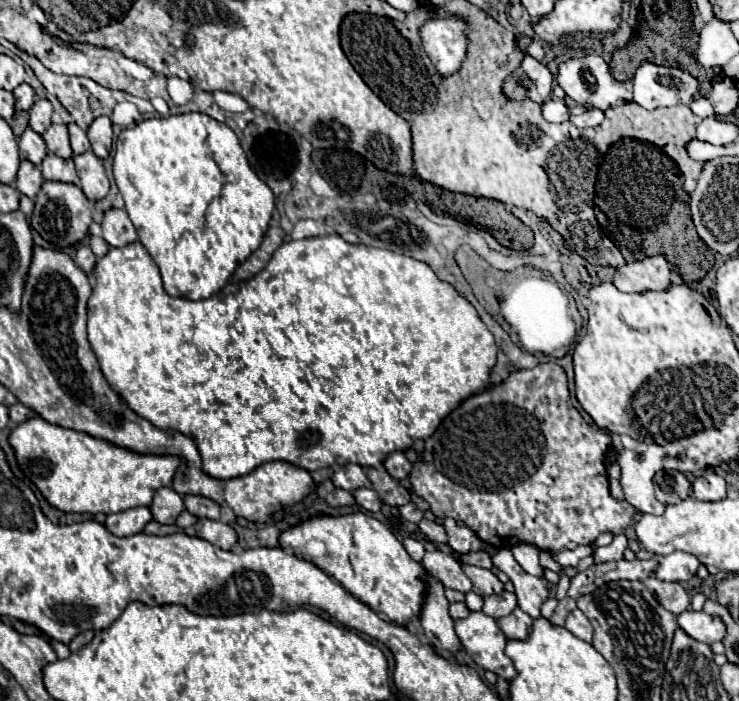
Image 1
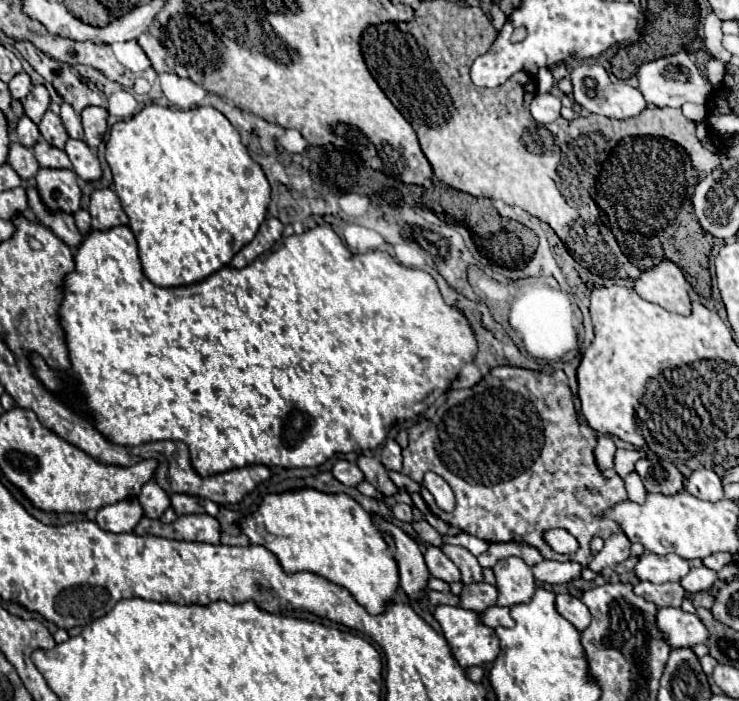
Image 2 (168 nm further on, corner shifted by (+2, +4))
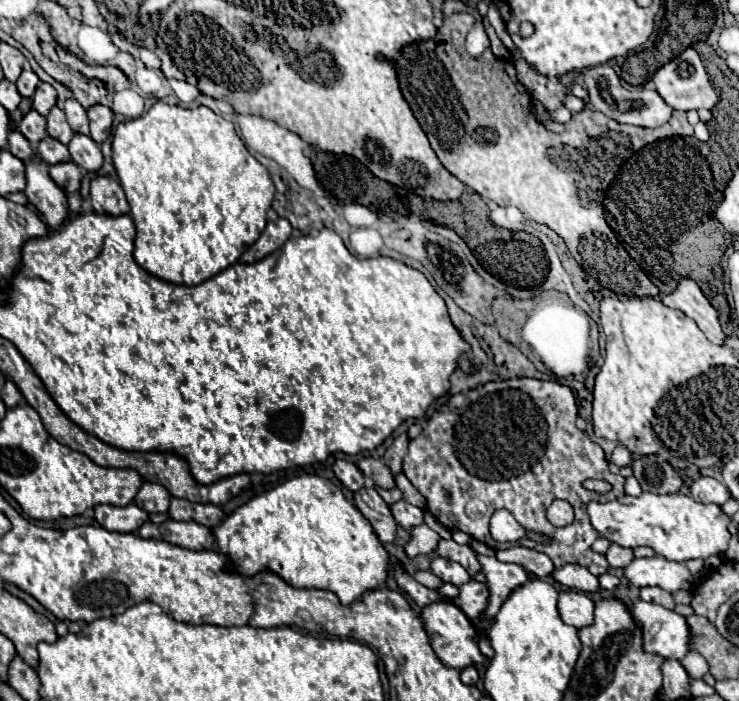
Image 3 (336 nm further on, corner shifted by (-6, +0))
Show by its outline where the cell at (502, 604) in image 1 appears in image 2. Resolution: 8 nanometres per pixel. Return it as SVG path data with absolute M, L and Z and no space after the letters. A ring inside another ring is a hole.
M489 583L463 585L463 591L459 595L459 605L463 609L469 609L475 613L485 611L487 607L495 605L495 601L497 601L497 589Z

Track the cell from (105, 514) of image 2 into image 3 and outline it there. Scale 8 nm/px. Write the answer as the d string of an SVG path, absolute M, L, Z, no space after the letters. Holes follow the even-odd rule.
M129 503L125 507L115 505L97 505L95 507L95 519L101 527L107 531L119 531L119 533L137 533L139 527L149 519L147 511L137 507L135 503Z

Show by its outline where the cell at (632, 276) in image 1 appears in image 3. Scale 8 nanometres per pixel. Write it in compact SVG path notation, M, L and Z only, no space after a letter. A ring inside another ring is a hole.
M679 279L679 285L673 293L661 295L659 301L671 309L683 311L687 317L691 317L697 327L707 335L713 343L723 343L723 329L717 319L717 311L711 307L707 297L701 293L699 285L693 279Z

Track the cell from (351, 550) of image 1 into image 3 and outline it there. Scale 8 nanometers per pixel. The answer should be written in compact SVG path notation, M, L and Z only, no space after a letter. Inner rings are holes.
M301 475L277 485L275 489L253 497L249 503L229 515L215 531L217 549L229 555L229 565L243 573L255 575L271 569L293 587L317 587L333 591L343 605L353 605L361 595L381 587L389 577L389 553L365 515L343 495L329 479L317 475Z

